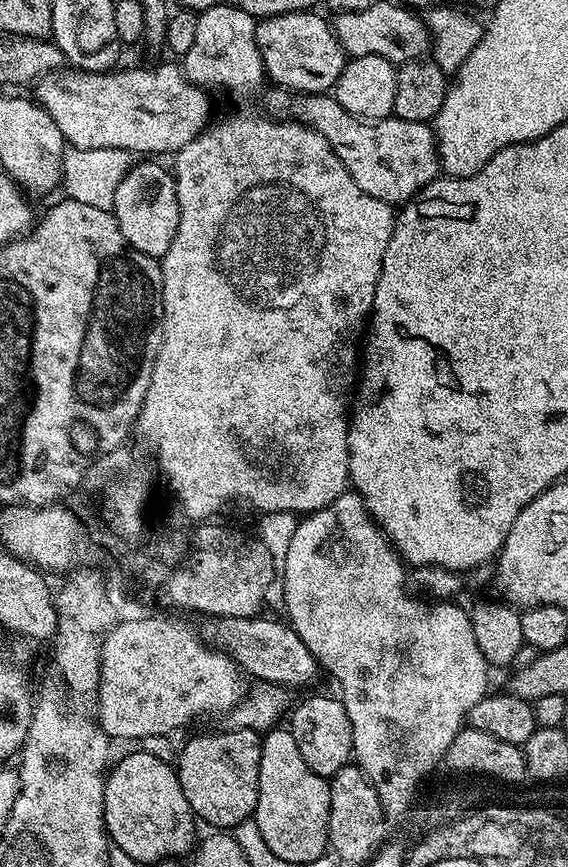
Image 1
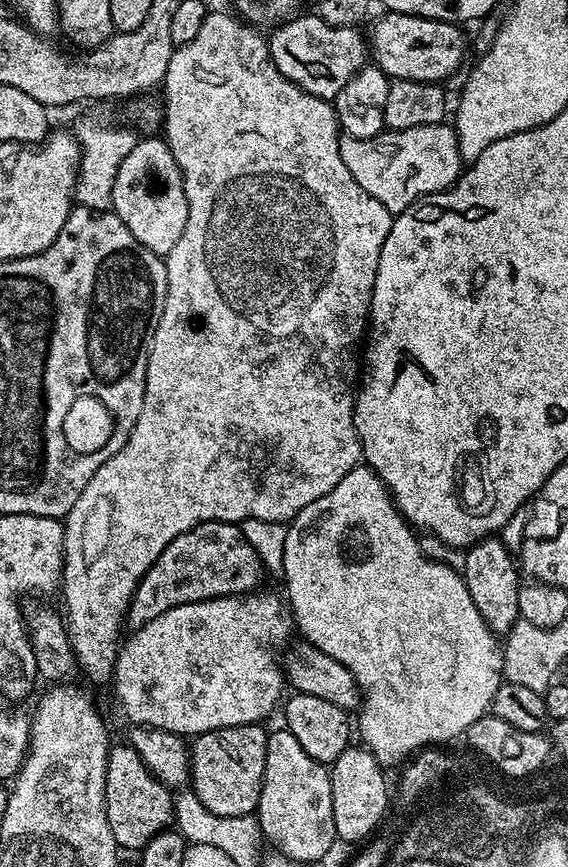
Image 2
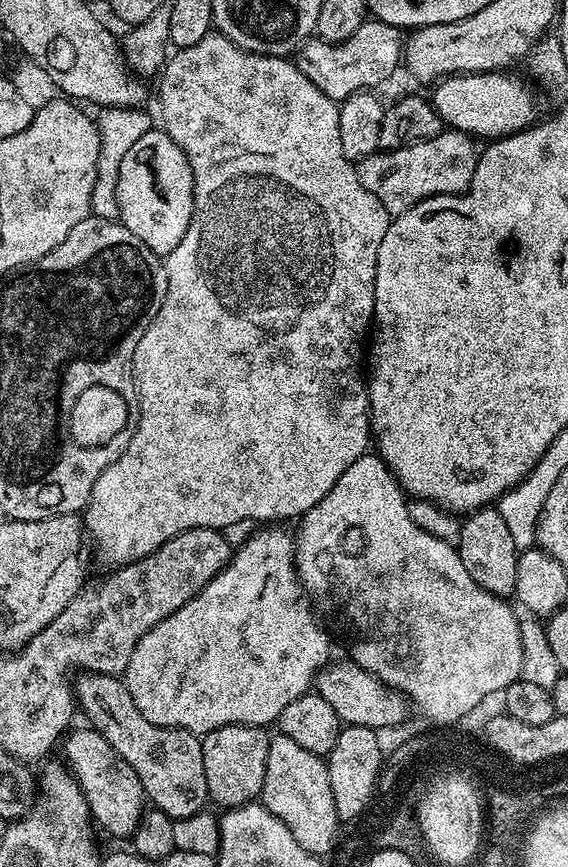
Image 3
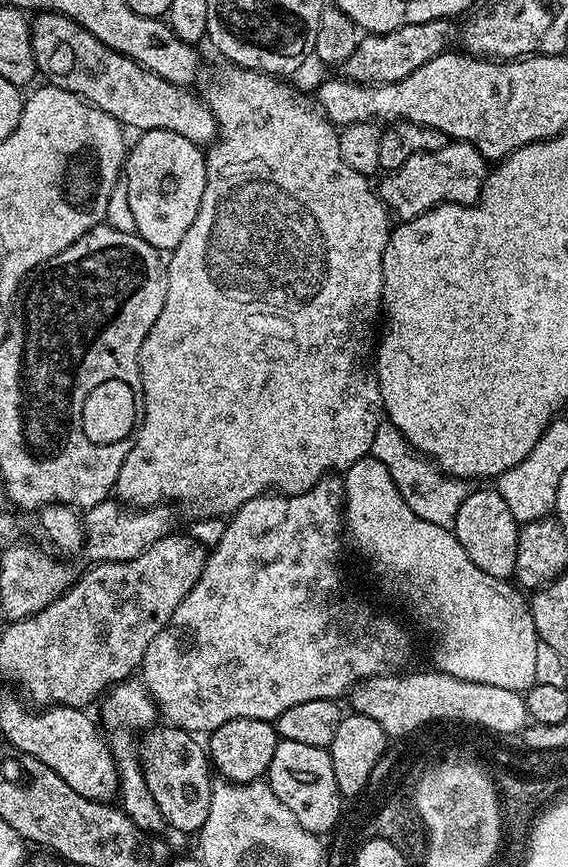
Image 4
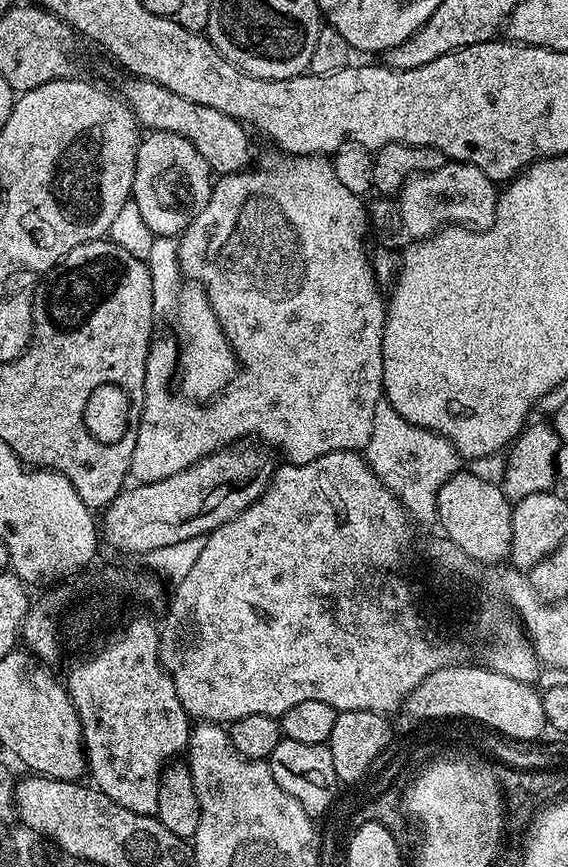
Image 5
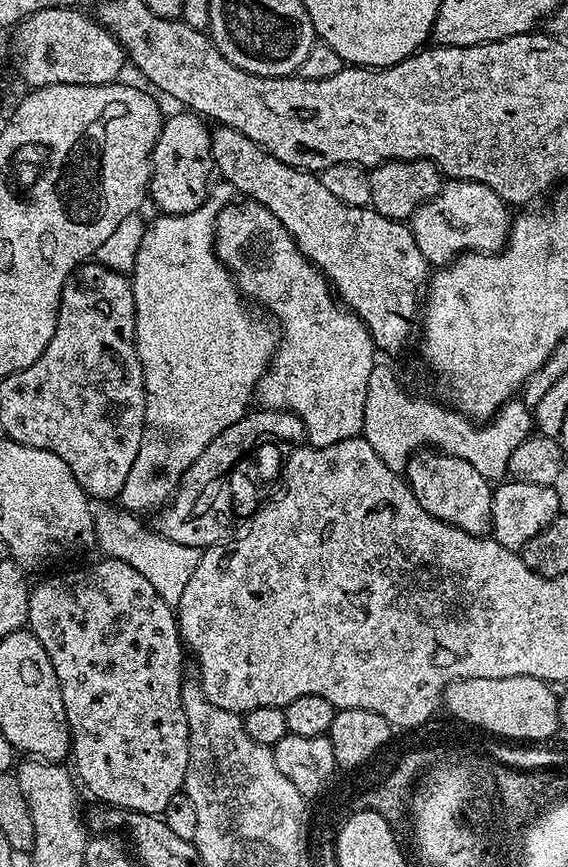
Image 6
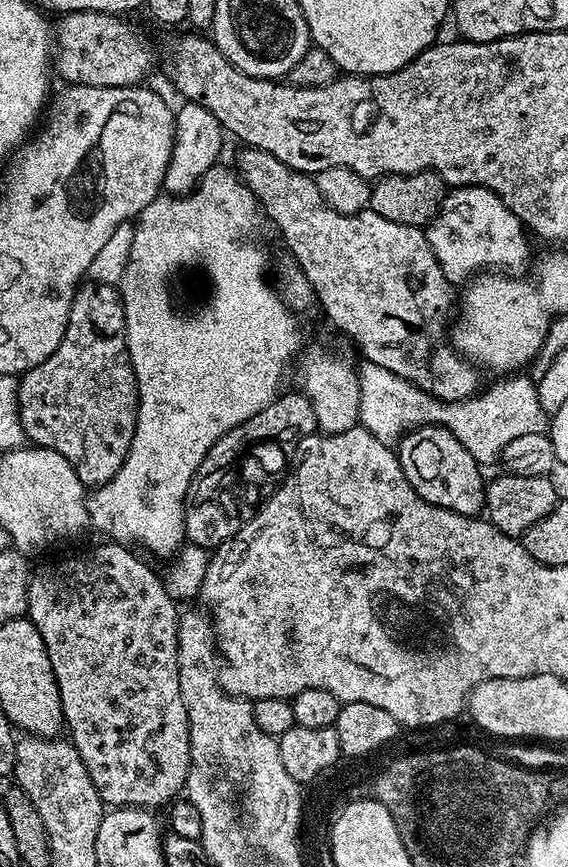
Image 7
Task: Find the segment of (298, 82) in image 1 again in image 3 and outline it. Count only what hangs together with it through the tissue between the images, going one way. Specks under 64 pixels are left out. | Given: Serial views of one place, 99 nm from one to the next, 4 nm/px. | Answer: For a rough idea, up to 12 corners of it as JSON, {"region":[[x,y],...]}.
{"region":[[365,18],[346,42],[307,40],[294,63],[339,102],[401,67],[401,29]]}

